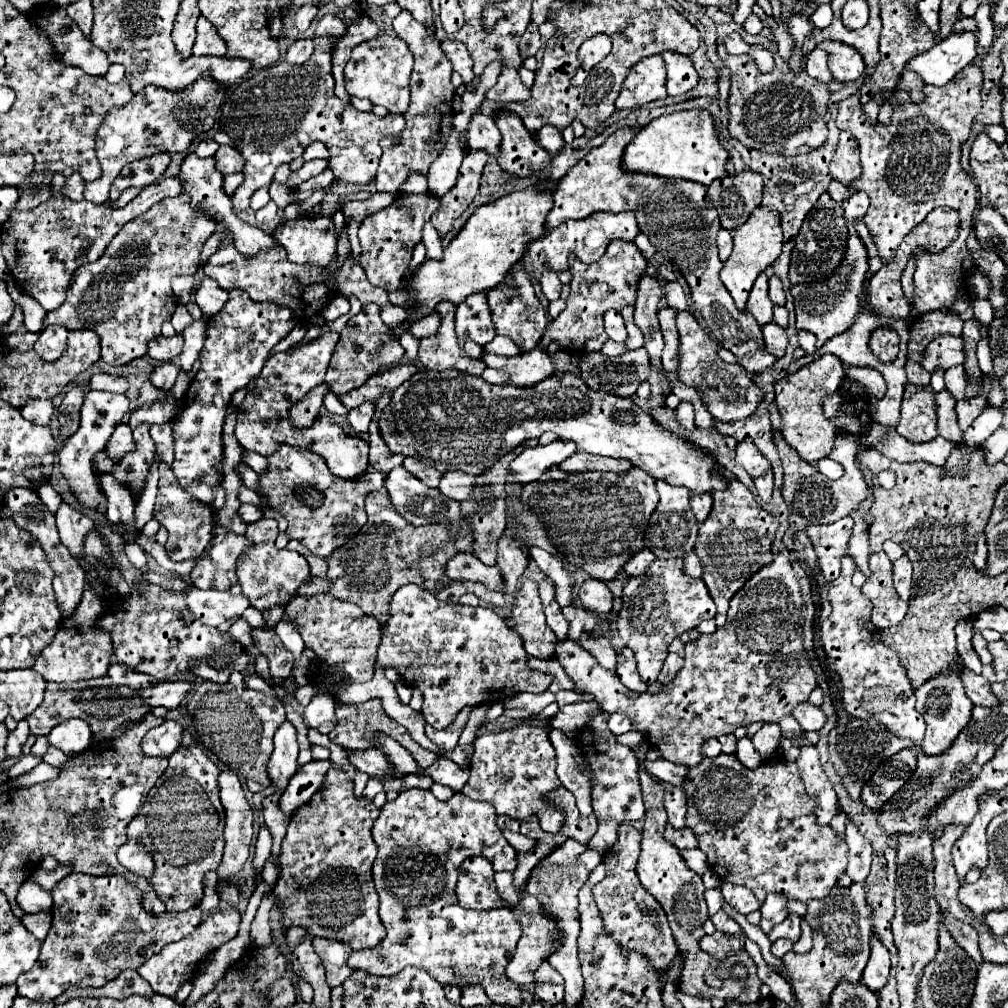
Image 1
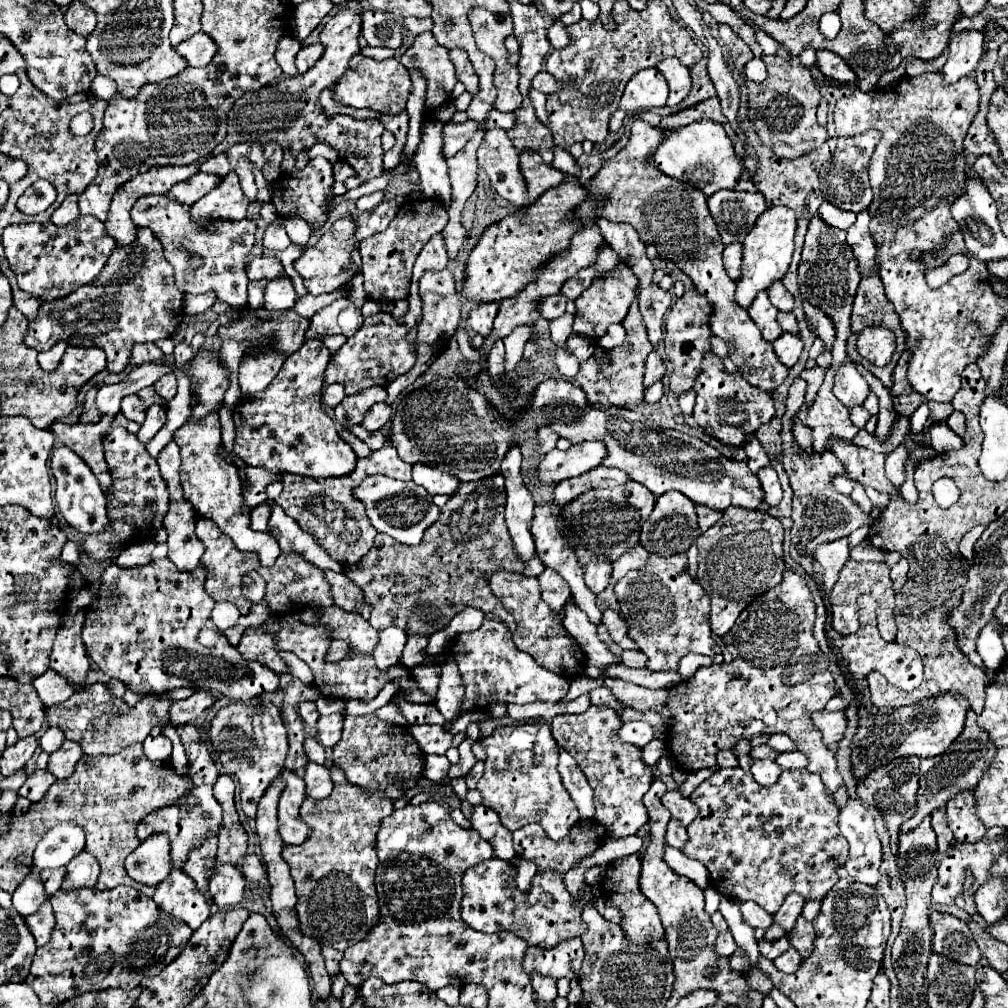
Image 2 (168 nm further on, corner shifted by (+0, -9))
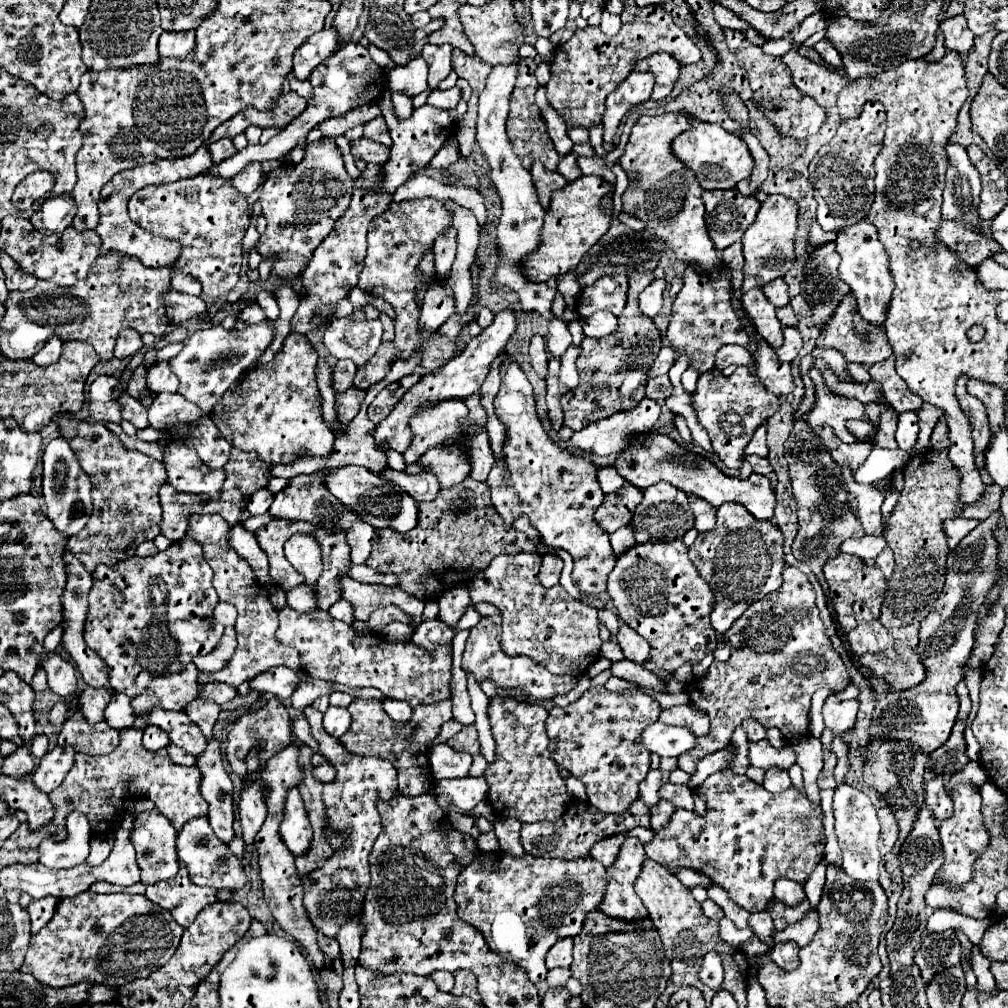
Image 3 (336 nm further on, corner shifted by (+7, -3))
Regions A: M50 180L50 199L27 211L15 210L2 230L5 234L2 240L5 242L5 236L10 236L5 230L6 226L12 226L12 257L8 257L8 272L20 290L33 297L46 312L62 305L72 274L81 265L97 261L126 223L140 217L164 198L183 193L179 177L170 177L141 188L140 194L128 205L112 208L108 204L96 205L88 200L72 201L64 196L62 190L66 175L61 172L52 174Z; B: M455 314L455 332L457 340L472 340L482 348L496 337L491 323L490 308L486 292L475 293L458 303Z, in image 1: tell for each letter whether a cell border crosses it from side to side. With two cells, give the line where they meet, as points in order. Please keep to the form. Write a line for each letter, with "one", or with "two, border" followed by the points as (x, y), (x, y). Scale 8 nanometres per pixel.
A: one
B: one

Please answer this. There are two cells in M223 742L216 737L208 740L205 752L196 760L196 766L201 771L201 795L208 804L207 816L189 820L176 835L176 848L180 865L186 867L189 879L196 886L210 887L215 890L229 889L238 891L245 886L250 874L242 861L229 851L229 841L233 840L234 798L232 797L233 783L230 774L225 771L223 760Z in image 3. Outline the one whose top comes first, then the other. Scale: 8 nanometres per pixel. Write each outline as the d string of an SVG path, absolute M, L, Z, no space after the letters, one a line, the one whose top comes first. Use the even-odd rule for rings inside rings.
M216 737L208 740L207 749L197 757L196 766L201 771L200 790L208 804L209 825L217 839L229 845L234 838L234 786L232 777L225 771L223 746Z
M200 816L189 820L176 835L176 848L180 865L186 867L189 879L196 886L210 887L215 890L229 889L238 891L245 886L250 874L248 868L244 867L242 861L237 859L233 852L229 851L228 845L217 839L207 816Z

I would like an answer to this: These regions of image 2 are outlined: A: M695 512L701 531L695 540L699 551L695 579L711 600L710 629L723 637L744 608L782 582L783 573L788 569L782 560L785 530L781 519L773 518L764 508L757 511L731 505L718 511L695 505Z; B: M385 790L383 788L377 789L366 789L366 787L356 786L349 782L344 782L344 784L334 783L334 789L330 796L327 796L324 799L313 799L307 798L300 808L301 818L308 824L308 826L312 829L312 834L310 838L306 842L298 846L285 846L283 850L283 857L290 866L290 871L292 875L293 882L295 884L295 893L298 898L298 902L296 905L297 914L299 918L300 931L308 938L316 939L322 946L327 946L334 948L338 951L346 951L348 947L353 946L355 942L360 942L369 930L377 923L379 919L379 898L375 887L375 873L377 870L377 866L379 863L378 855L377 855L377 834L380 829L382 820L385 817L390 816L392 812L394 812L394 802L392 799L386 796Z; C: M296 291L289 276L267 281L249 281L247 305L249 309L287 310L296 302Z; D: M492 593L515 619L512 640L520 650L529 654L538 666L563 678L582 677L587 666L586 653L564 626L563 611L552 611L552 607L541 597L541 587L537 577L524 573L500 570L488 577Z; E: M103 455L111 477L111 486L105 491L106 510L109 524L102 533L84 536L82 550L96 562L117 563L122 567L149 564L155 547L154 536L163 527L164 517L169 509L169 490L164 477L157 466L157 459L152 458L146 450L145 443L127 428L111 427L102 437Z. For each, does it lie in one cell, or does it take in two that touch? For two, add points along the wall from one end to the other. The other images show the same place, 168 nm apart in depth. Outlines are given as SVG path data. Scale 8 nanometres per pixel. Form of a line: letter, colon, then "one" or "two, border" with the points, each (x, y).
A: two, border (723, 511), (714, 525), (701, 532)
B: one
C: two, border (268, 281), (263, 291), (263, 307)
D: one
E: two, border (152, 539), (130, 544), (118, 556), (115, 562)

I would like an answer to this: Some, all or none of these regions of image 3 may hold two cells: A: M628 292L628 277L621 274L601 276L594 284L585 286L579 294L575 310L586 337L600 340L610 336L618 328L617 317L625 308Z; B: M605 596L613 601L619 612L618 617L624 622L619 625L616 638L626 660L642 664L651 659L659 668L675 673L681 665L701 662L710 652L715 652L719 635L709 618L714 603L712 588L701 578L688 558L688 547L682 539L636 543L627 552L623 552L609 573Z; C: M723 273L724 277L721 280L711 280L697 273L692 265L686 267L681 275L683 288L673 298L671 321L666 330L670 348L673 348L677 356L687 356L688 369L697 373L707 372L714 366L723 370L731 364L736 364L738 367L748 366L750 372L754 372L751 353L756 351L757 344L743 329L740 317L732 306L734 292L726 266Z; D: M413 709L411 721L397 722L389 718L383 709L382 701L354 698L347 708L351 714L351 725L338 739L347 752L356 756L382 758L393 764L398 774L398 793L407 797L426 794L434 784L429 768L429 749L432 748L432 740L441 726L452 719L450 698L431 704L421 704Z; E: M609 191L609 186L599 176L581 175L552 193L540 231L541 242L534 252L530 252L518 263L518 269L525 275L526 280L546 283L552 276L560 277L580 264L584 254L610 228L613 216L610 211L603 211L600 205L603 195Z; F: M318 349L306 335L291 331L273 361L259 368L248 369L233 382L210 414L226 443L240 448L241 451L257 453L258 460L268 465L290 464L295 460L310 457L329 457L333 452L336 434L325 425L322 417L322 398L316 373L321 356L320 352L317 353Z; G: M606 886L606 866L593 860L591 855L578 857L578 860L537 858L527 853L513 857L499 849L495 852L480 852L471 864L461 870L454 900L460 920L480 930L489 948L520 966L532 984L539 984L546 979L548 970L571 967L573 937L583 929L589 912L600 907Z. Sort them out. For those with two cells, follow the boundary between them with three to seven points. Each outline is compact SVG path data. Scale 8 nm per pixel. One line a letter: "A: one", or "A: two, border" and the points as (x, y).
A: two, border (616, 317), (608, 310), (600, 310), (580, 319)
B: two, border (623, 623), (627, 623), (648, 643), (650, 658)
C: two, border (750, 353), (737, 343), (728, 343), (714, 355), (713, 363), (715, 365)
D: one
E: one
F: one
G: two, border (572, 937), (567, 936), (559, 939), (546, 952), (544, 963), (548, 969)

